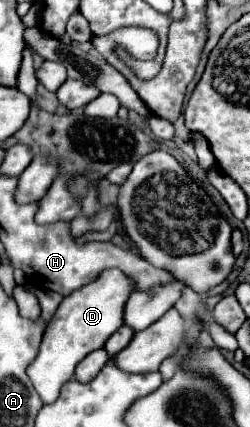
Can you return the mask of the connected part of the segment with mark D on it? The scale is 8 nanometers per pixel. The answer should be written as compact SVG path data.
M107 270L99 274L95 282L63 298L51 326L43 334L35 360L27 368L27 374L45 404L55 402L61 386L71 380L75 366L93 350L103 348L107 338L123 326L123 302L127 302L127 294L131 294L131 290L133 282L121 270Z

